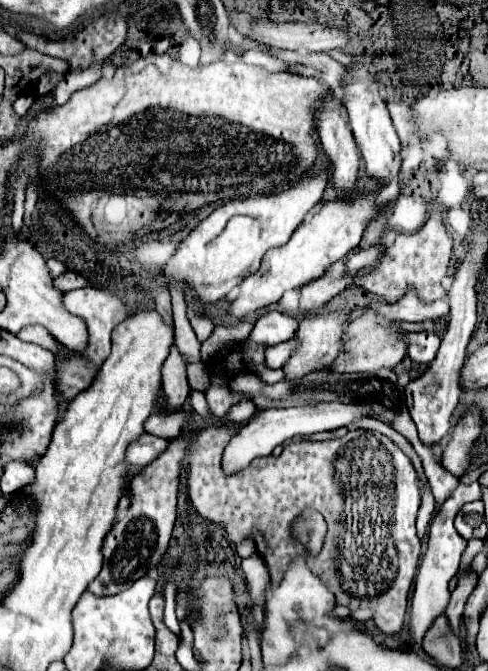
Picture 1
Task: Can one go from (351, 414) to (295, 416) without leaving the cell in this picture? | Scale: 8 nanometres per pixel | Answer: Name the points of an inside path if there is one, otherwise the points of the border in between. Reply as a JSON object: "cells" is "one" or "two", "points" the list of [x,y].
{"cells":"one","points":[[323,419]]}

